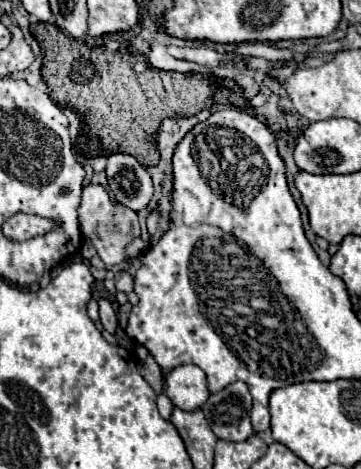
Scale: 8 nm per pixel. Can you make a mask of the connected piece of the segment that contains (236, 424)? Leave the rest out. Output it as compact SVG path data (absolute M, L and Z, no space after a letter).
M244 381L230 383L202 405L212 431L226 441L246 441L252 435L250 409L252 393Z

